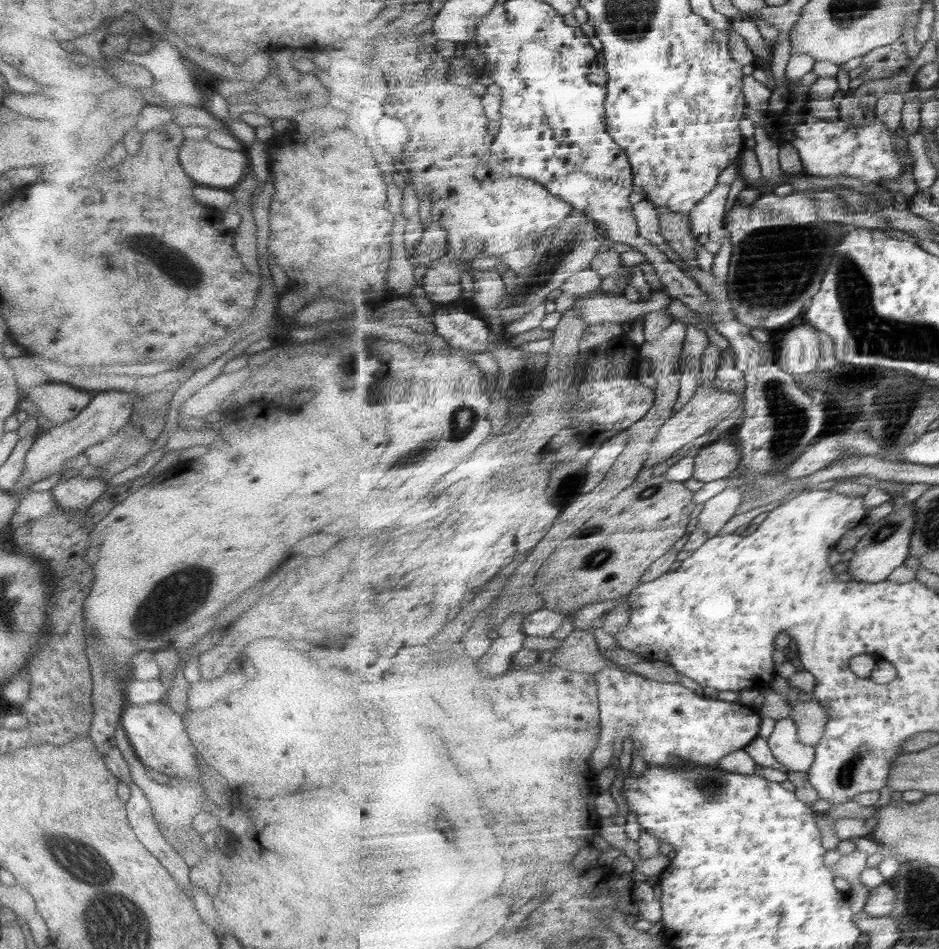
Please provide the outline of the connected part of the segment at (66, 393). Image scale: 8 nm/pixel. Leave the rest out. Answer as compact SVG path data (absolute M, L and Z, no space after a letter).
M45 382L33 385L27 397L46 420L59 424L71 420L88 406L92 393L80 391L64 383Z

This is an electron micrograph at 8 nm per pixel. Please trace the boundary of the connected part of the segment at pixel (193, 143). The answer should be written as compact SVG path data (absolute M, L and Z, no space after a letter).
M185 138L179 146L177 160L195 184L219 189L232 190L244 178L249 168L246 151L222 148L206 138Z

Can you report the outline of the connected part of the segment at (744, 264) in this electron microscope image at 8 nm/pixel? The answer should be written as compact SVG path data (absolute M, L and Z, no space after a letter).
M735 204L727 212L726 228L731 235L733 246L727 280L729 308L737 314L737 320L745 326L765 328L769 332L781 328L805 311L811 299L821 291L823 276L830 269L835 247L846 236L846 226L842 223L817 221L806 226L797 226L793 220L779 213L760 210L753 204Z

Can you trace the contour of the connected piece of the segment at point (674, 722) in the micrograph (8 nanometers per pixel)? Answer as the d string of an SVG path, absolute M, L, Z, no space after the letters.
M607 665L599 672L595 672L595 680L599 686L600 697L600 739L597 748L590 759L590 765L597 770L603 769L609 763L614 763L615 740L621 736L624 741L629 735L633 742L633 754L642 754L648 767L661 765L675 769L689 769L696 766L715 767L731 752L747 748L761 732L763 717L757 710L736 702L723 702L711 700L703 695L697 696L693 689L689 689L679 682L653 682L645 676L635 672L626 672L623 666Z

